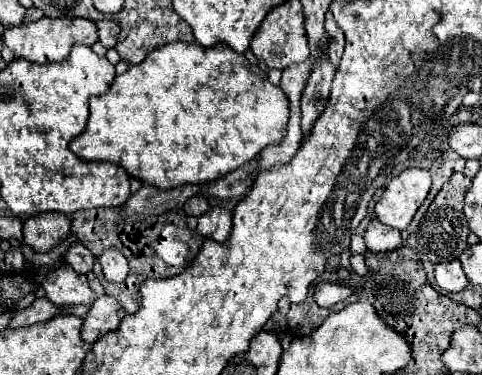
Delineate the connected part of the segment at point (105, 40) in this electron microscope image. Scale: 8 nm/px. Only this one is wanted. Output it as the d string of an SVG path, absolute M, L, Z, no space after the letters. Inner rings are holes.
M103 19L103 21L97 21L95 25L99 29L99 43L107 49L115 47L115 39L117 39L117 33L119 33L119 29L115 27L115 21Z

